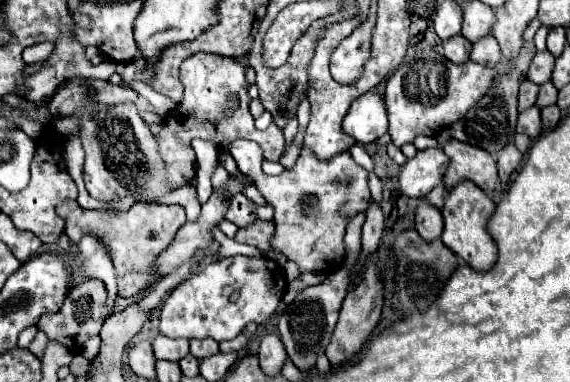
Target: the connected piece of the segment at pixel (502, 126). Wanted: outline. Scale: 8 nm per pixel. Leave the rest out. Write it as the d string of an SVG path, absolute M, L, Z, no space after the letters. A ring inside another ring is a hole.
M534 18L526 30L524 30L524 44L520 48L520 54L512 60L506 60L506 62L500 62L496 66L496 78L492 80L492 86L490 90L486 92L486 96L466 112L466 116L458 122L454 122L450 128L448 128L448 134L460 142L466 142L466 144L474 144L474 146L480 146L484 150L488 150L492 156L496 156L500 152L500 148L504 148L504 144L512 142L512 136L516 132L516 116L518 116L518 86L520 82L526 78L526 72L528 72L528 66L530 66L530 60L532 56L536 54L536 46L534 46L534 34L536 30L540 28L540 20Z

